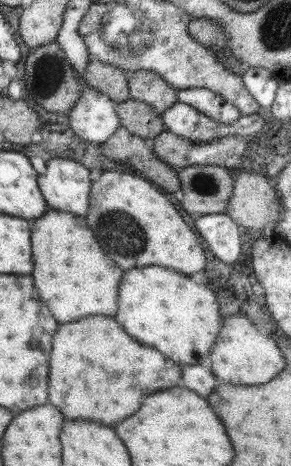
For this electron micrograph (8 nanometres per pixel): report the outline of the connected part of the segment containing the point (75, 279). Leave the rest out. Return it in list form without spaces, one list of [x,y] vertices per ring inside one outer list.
[[[47,210],[31,221],[30,244],[33,263],[30,276],[38,296],[46,302],[58,324],[68,324],[84,316],[113,317],[117,311],[118,280],[122,270],[100,250],[83,217]]]

